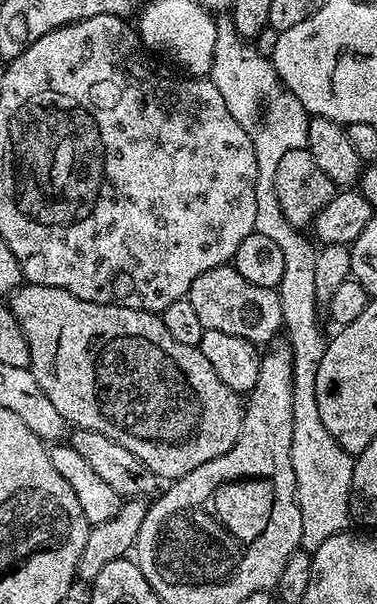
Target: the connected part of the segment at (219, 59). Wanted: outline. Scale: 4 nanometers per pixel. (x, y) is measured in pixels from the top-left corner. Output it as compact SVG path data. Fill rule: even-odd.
M219 27L218 33L216 34L216 50L212 54L212 66L208 73L208 79L216 86L216 90L220 90L220 95L224 97L224 106L228 106L228 114L232 114L232 118L236 118L236 122L240 122L242 129L252 138L252 146L256 154L256 174L258 175L256 178L256 226L254 227L254 231L265 234L268 238L272 238L272 242L276 242L276 246L280 246L280 250L284 253L284 278L280 278L276 291L280 298L280 306L282 307L284 338L292 346L292 470L296 474L296 490L294 493L298 499L300 518L302 519L302 548L312 554L317 548L324 546L324 542L328 542L328 538L347 531L348 525L351 523L350 491L352 490L352 474L354 473L355 457L342 449L336 442L336 438L332 438L332 434L328 434L328 429L324 427L324 422L320 422L320 406L316 406L316 370L320 370L320 358L324 358L324 350L328 343L327 337L325 335L322 337L322 324L318 321L318 311L320 311L320 305L316 298L316 258L318 257L318 252L316 251L315 245L309 239L306 241L302 237L303 233L299 229L294 228L288 222L288 218L284 218L284 212L280 210L280 198L276 198L276 166L280 166L280 161L284 159L284 154L306 147L306 143L308 142L308 126L312 117L310 113L306 112L304 106L301 105L300 99L296 98L296 95L292 94L289 89L283 87L282 80L274 69L271 57L266 54L261 56L253 48L254 46L251 41L243 40L234 27Z

